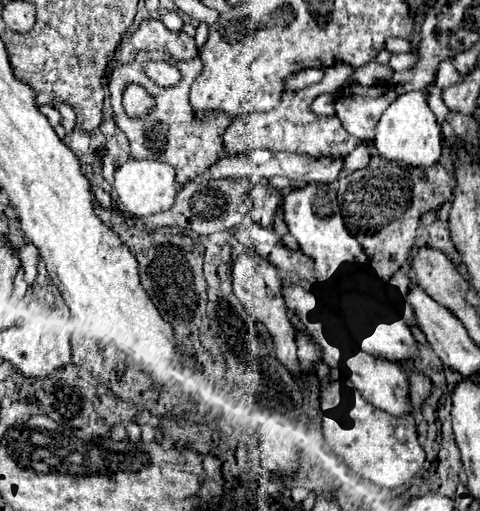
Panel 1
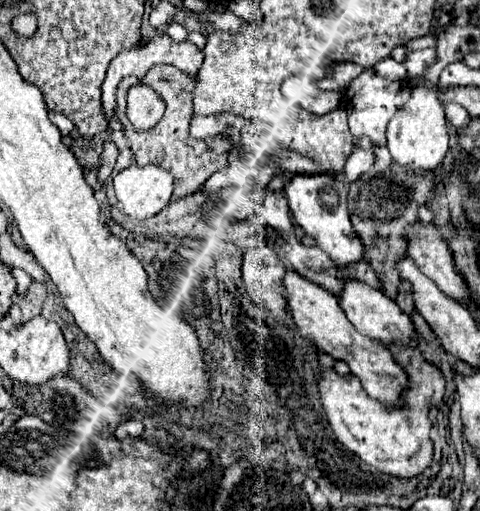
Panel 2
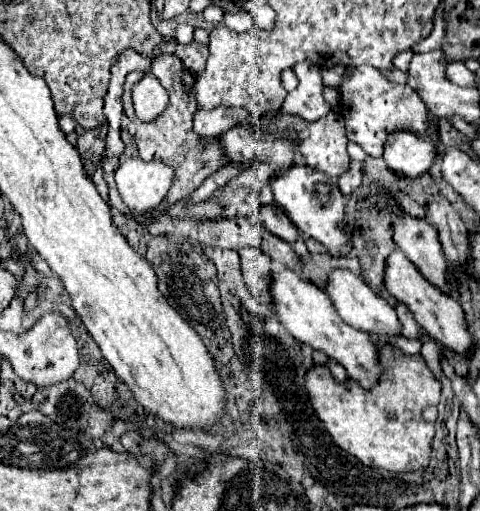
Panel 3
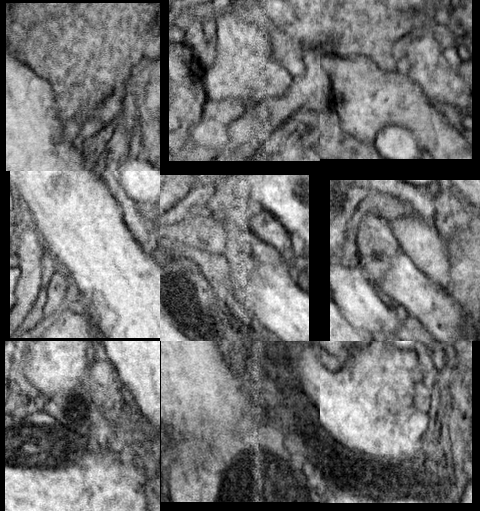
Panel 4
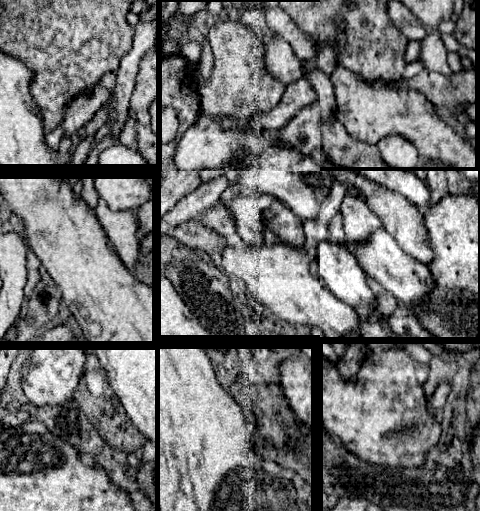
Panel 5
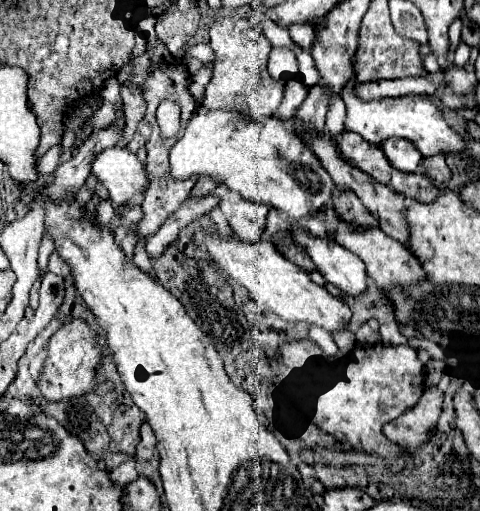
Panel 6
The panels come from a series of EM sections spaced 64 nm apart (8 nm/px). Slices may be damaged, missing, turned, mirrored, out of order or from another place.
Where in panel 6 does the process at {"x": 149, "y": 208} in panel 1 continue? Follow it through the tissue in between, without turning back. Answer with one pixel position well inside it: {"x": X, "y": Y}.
{"x": 117, "y": 168}

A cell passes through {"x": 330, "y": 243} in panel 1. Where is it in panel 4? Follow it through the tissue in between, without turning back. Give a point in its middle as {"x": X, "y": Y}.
{"x": 294, "y": 195}

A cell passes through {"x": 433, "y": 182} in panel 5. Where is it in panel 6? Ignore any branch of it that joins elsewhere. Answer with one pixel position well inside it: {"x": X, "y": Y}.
{"x": 436, "y": 166}

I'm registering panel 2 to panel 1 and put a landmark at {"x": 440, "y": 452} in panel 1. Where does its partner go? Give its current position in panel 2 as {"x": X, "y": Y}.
{"x": 449, "y": 451}

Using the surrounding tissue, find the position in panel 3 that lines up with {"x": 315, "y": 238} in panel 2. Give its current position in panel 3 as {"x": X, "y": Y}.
{"x": 312, "y": 242}

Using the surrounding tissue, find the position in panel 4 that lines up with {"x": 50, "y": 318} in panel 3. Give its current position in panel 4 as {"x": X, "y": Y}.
{"x": 60, "y": 314}

